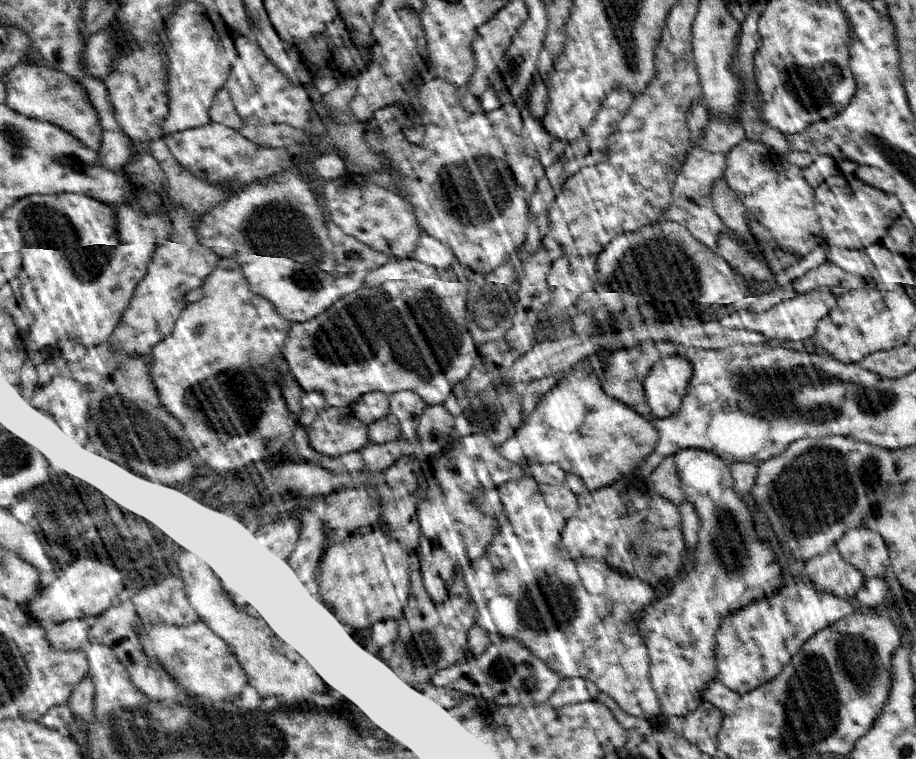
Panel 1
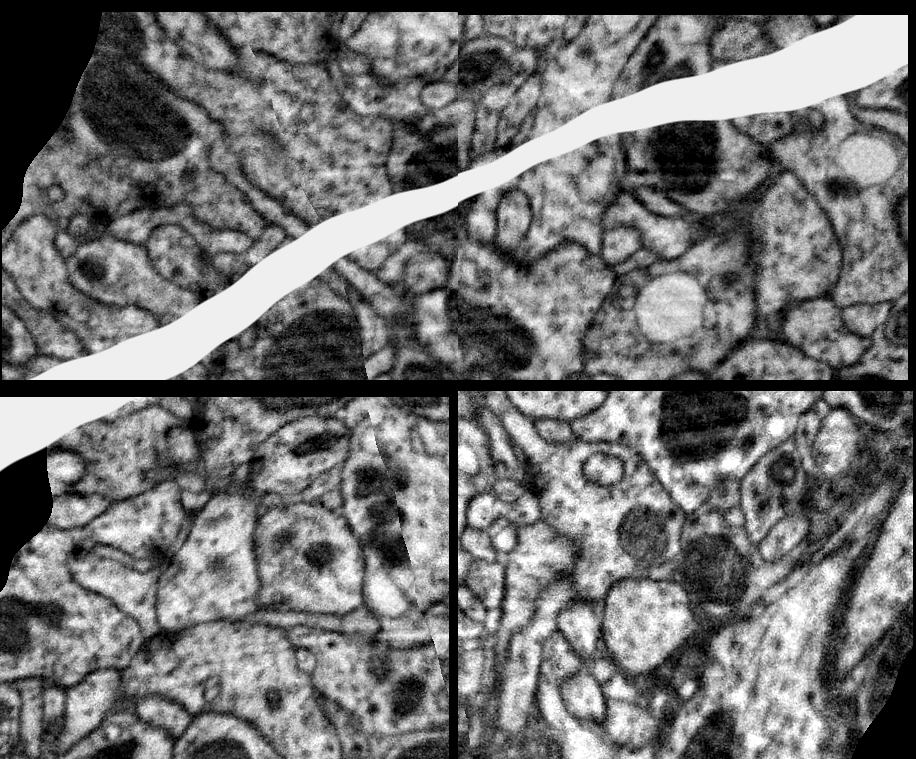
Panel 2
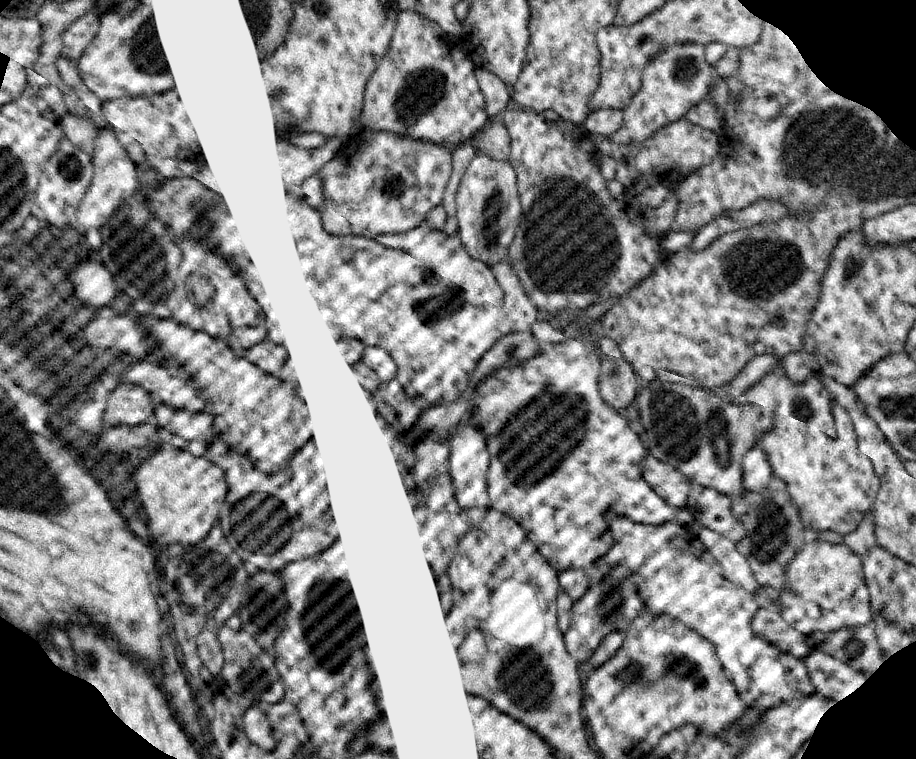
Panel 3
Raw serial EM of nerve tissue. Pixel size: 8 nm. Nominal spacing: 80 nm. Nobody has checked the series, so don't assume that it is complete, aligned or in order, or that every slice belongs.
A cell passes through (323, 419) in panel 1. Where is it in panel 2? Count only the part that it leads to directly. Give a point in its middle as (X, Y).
(486, 583)

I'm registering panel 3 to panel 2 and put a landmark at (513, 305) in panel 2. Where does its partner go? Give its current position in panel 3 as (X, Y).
(561, 470)

